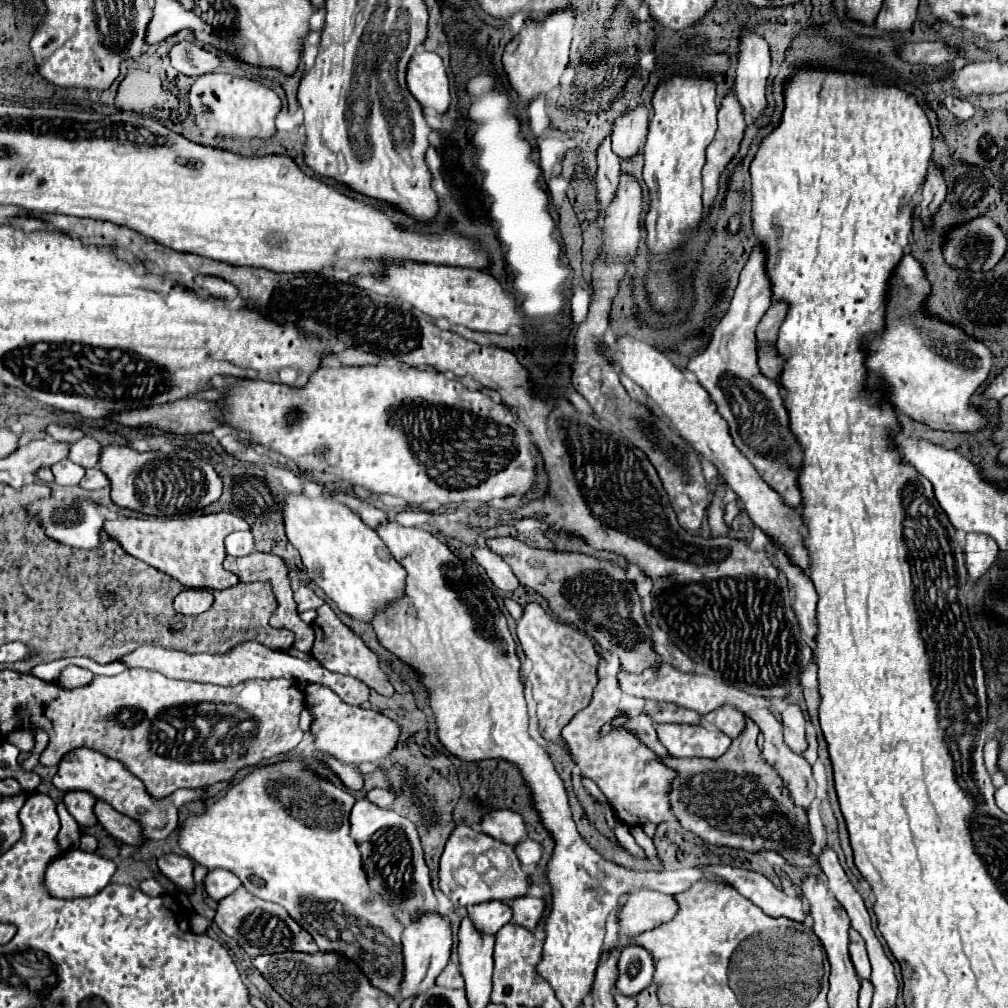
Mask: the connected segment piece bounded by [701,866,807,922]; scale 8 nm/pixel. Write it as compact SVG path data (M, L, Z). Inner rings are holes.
M705 866L701 870L725 878L739 894L743 894L747 900L751 900L755 906L759 906L765 914L769 914L773 918L785 916L795 922L805 922L805 918L807 918L801 898L785 894L783 890L775 888L761 874L731 868L731 866Z

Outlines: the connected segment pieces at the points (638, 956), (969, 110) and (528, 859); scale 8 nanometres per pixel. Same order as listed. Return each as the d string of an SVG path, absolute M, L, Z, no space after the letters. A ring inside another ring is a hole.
M627 944L619 956L617 990L625 996L635 996L653 982L653 958L645 948Z
M953 94L945 96L943 104L945 104L945 108L947 108L949 112L953 112L953 116L957 116L959 120L971 118L971 116L975 114L975 106L973 106L969 100L959 98L959 96L953 96Z
M525 838L521 844L515 846L515 852L517 852L517 858L521 860L523 866L529 866L529 864L537 864L543 856L543 846L531 838Z

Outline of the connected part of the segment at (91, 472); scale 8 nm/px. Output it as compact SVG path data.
M89 468L81 480L81 486L87 490L95 490L95 488L105 488L109 486L109 478L99 470L99 468Z

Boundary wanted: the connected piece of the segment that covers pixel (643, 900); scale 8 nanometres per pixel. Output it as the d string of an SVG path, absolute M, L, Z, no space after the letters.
M647 888L635 890L629 894L629 900L619 914L621 924L619 938L629 938L653 930L663 922L669 922L675 914L677 914L675 896Z

